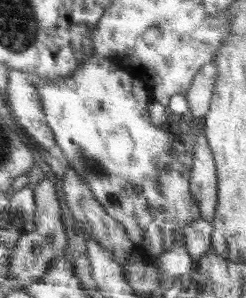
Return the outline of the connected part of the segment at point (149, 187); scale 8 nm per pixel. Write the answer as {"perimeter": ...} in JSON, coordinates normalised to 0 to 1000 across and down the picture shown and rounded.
{"perimeter":[[[386,178],[268,262],[154,265],[134,282],[154,299],[191,419],[256,510],[256,544],[337,597],[411,695],[512,768],[577,862],[622,876],[687,842],[715,768],[748,768],[809,735],[813,715],[768,634],[772,570],[744,557],[728,523],[711,534],[687,520],[699,497],[687,436],[614,413],[602,376],[614,332],[589,275]]]}

